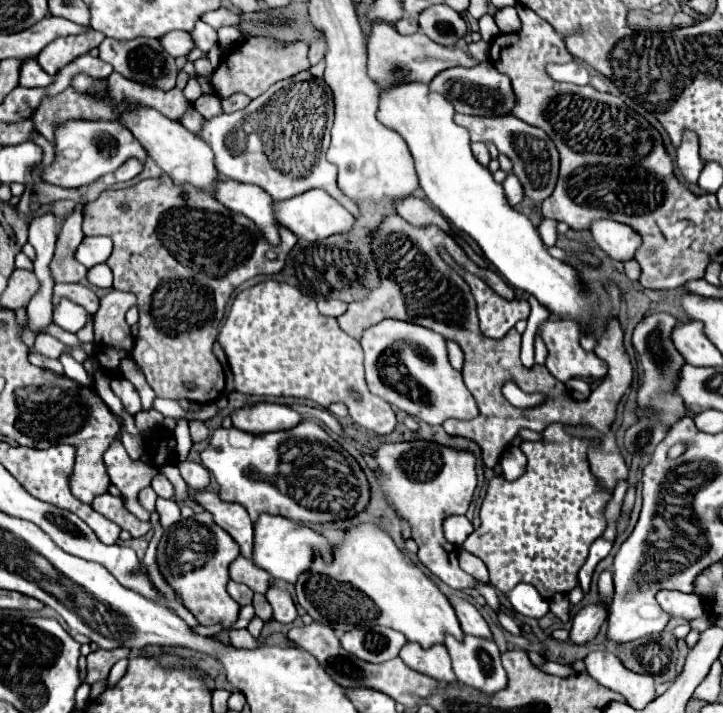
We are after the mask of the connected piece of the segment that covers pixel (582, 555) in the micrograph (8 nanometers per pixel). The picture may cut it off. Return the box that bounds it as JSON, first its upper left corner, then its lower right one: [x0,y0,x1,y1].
[464,424,612,600]

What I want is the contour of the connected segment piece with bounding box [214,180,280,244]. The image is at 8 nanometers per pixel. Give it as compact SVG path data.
M236 180L214 182L214 198L226 208L254 220L270 244L278 244L278 220L274 216L274 200L254 184Z

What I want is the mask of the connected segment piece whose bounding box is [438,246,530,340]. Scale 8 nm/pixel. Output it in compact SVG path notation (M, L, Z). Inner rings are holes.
M440 246L438 252L444 258L444 262L448 262L466 280L466 284L470 286L472 296L474 296L476 306L478 306L480 330L482 330L482 334L486 338L500 340L500 338L506 336L506 332L510 328L514 328L514 322L528 318L528 314L530 314L528 300L524 300L524 298L506 300L506 298L498 296L484 280L480 280L478 276L466 272L462 266L458 266L442 246Z

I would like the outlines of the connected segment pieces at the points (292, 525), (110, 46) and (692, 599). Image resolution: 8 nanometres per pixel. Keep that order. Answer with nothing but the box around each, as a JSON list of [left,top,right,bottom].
[[252,514,330,582],[100,38,180,90],[656,590,704,620]]

